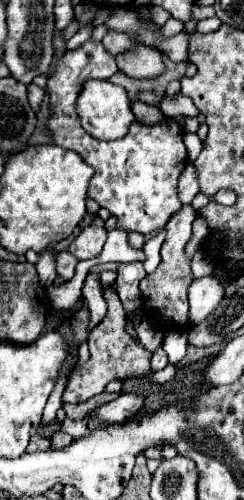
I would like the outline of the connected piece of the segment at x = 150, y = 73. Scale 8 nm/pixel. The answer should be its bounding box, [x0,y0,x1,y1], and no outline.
[116,46,164,78]

